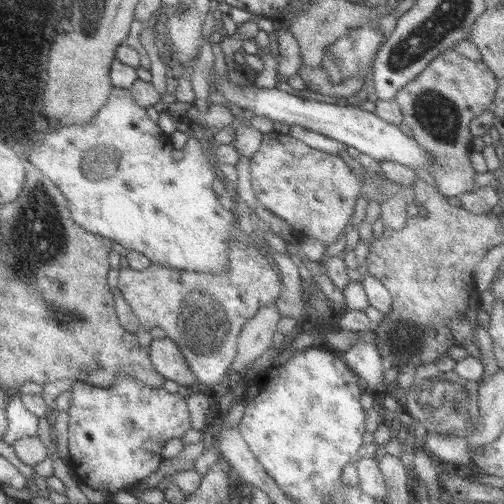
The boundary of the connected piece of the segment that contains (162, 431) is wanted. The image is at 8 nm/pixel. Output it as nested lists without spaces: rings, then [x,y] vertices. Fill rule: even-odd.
[[[120,374],[111,387],[95,387],[76,381],[71,392],[71,401],[67,423],[67,465],[70,474],[78,481],[93,490],[108,494],[117,490],[140,487],[142,479],[157,470],[161,464],[161,447],[164,442],[173,438],[181,438],[190,428],[190,420],[183,395],[169,394],[163,387],[149,389],[147,384]]]

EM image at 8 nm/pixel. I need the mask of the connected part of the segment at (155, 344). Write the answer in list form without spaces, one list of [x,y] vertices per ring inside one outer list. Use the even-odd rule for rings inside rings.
[[[169,338],[154,339],[148,345],[153,370],[165,380],[173,380],[179,389],[197,383],[177,345]]]

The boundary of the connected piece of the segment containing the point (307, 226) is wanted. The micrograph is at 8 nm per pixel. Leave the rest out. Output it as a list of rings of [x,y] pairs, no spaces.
[[[269,132],[262,134],[257,152],[250,156],[249,180],[254,197],[273,217],[279,218],[291,231],[301,232],[303,236],[314,238],[325,247],[333,243],[344,232],[348,224],[355,200],[366,192],[370,200],[383,203],[392,194],[400,194],[404,202],[414,200],[412,187],[400,185],[385,179],[382,183],[369,170],[360,180],[348,170],[343,159],[337,155],[310,148],[291,135]]]

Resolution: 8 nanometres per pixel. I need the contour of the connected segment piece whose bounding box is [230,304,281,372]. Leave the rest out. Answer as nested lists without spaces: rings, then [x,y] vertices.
[[[275,304],[261,307],[245,325],[241,326],[236,340],[236,355],[230,364],[231,371],[241,371],[272,346],[271,338],[276,331],[280,315]]]

